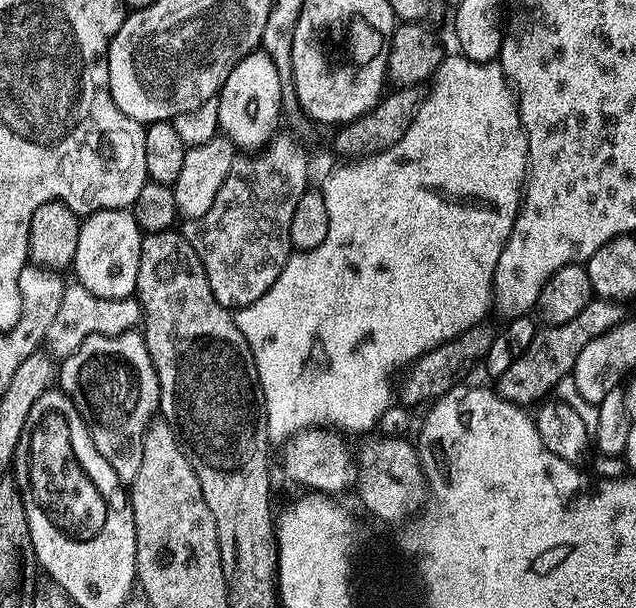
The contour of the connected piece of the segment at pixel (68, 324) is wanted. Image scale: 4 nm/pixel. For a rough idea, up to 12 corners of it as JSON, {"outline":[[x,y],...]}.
{"outline":[[64,289],[47,345],[69,356],[91,336],[141,323],[139,299],[107,300]]}

